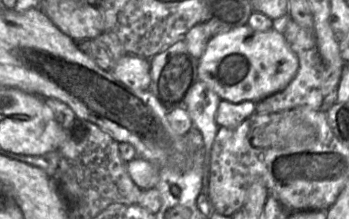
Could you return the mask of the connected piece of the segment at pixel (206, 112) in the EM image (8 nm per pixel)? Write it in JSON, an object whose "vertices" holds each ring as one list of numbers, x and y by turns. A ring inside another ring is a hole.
{"vertices":[[201,80,191,87,186,95,184,108,188,111,193,125,202,133,208,151,217,135,219,125,216,123,216,112,221,98]]}

